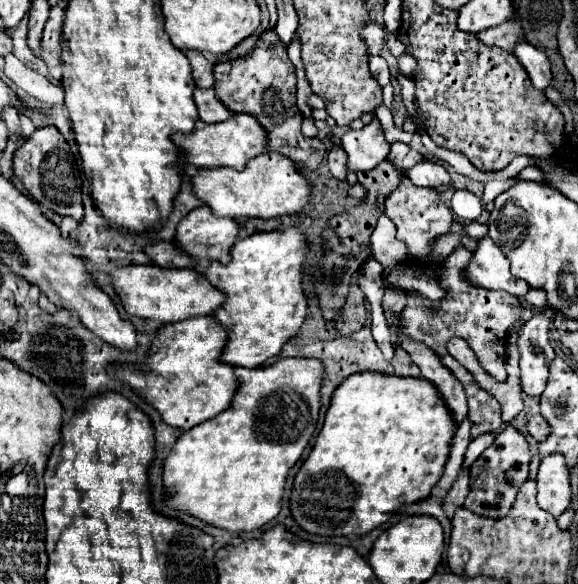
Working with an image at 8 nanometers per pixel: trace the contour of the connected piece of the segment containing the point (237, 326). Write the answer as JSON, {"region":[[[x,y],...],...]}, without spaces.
{"region":[[[292,226],[240,238],[232,246],[230,264],[224,266],[216,260],[208,264],[204,276],[212,286],[226,294],[226,302],[214,314],[228,330],[228,346],[222,354],[224,362],[258,368],[268,358],[280,354],[282,346],[296,336],[308,314],[308,302],[302,290],[304,260],[308,252],[310,242],[306,234]]]}

